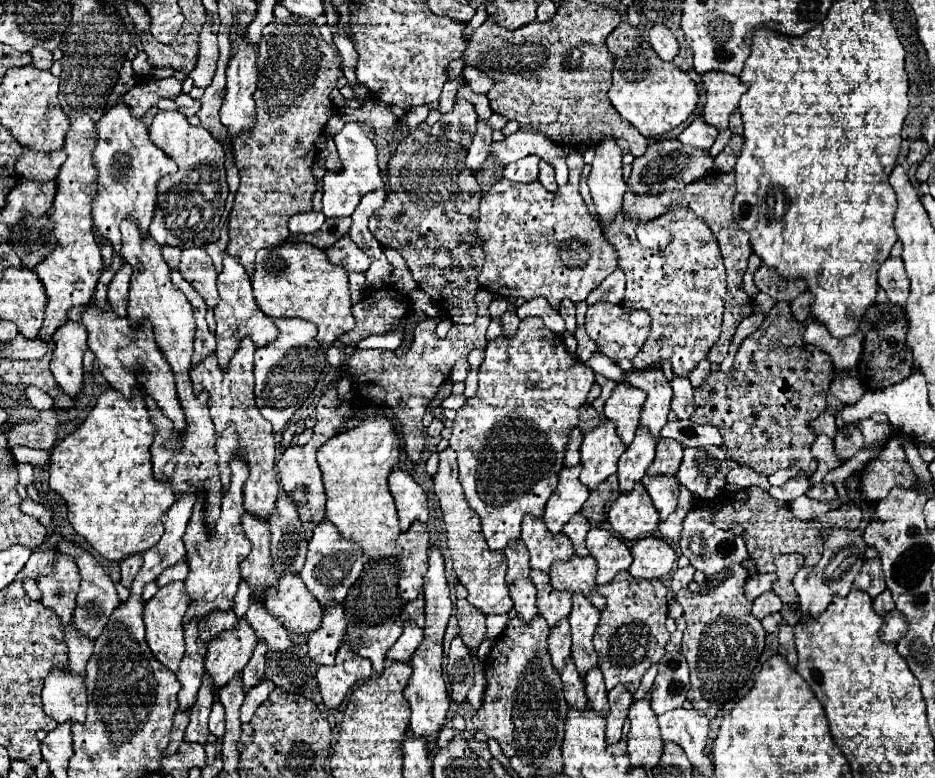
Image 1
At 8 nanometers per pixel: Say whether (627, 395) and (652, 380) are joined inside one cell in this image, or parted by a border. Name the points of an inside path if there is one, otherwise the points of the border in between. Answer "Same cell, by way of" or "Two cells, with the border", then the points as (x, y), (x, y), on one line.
Two cells, with the border (625, 382), (634, 386), (634, 388), (643, 390), (645, 395), (647, 395), (646, 403), (640, 412), (639, 427)

